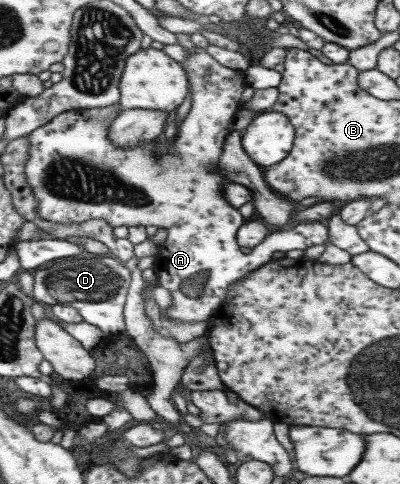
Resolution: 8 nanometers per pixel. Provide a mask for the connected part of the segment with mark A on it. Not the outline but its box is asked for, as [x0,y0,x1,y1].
[24,32,327,322]

